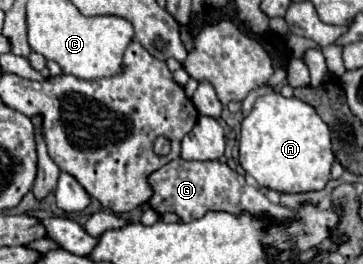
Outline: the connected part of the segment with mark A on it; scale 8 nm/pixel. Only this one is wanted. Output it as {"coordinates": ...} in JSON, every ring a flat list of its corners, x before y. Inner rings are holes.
{"coordinates":[[270,92,256,98,252,112,242,122,240,164,258,182,260,188,276,192,310,192,322,190,330,180,334,162,328,124,316,110,298,100]]}

